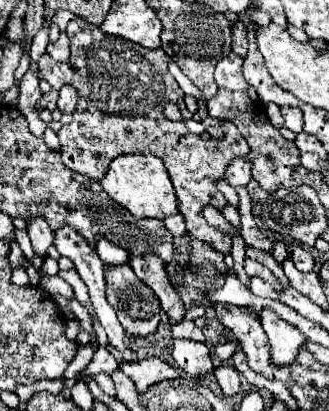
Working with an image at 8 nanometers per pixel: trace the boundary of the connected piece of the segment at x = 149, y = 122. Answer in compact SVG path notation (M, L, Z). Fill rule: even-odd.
M82 18L70 20L66 34L70 40L68 62L56 62L50 54L42 54L42 58L38 60L40 76L54 90L70 84L78 92L78 104L72 114L74 120L68 126L62 126L58 132L62 144L62 164L90 180L100 182L116 156L158 156L168 168L178 198L178 212L184 216L188 234L218 248L218 252L228 254L232 250L232 236L218 228L210 228L210 224L202 216L202 210L204 206L222 210L228 204L224 194L216 188L216 182L224 176L226 166L234 158L242 158L250 152L238 128L234 128L233 122L225 120L221 126L224 136L220 140L204 140L186 128L184 120L192 118L192 114L186 110L184 92L168 72L170 56L166 56L162 48L148 50L130 40L108 36L100 32L98 26L86 24L86 20ZM166 102L176 102L180 106L180 122L170 122L164 118L162 110Z

